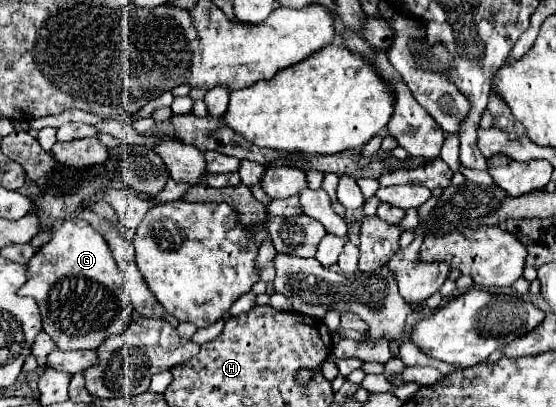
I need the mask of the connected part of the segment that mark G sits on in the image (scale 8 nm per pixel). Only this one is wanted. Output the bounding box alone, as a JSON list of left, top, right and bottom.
[17,218,133,350]

